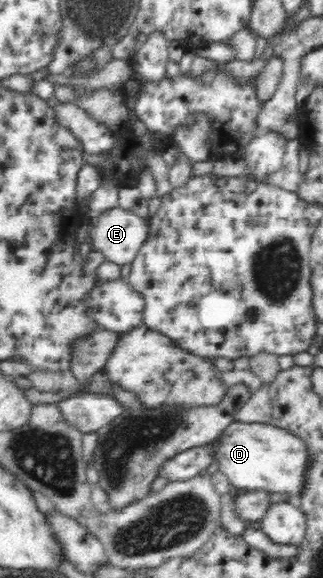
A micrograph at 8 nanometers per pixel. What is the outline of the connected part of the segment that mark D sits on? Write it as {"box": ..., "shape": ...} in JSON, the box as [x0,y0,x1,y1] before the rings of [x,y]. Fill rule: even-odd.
{"box":[210,420,306,498],"shape":[[[234,420],[229,424],[210,445],[213,460],[217,461],[219,471],[227,477],[232,487],[247,489],[247,491],[265,490],[275,493],[277,498],[298,496],[302,488],[302,479],[306,469],[306,446],[289,430],[265,423],[247,423]]]}

